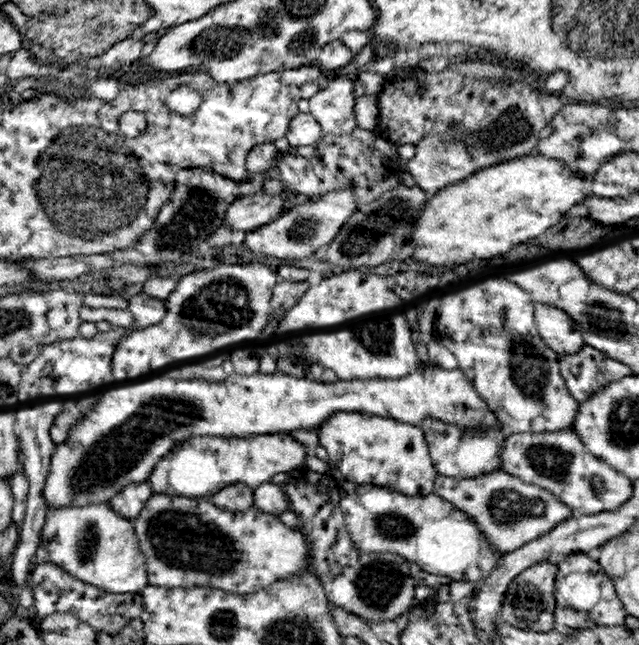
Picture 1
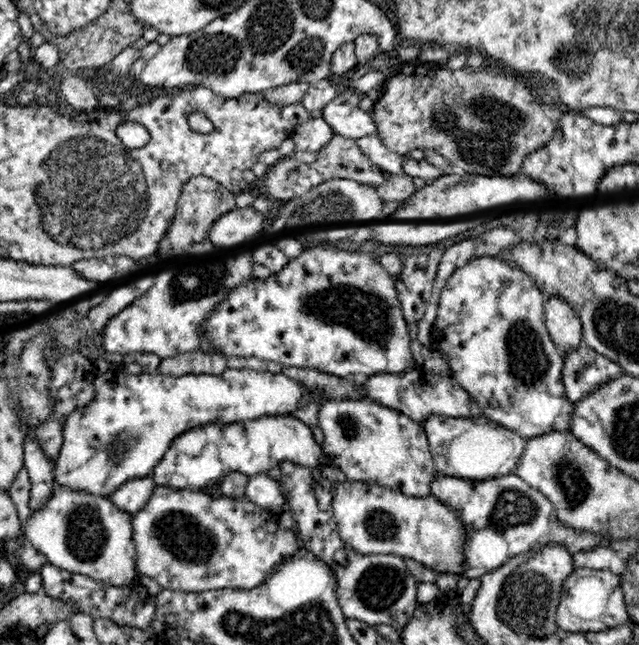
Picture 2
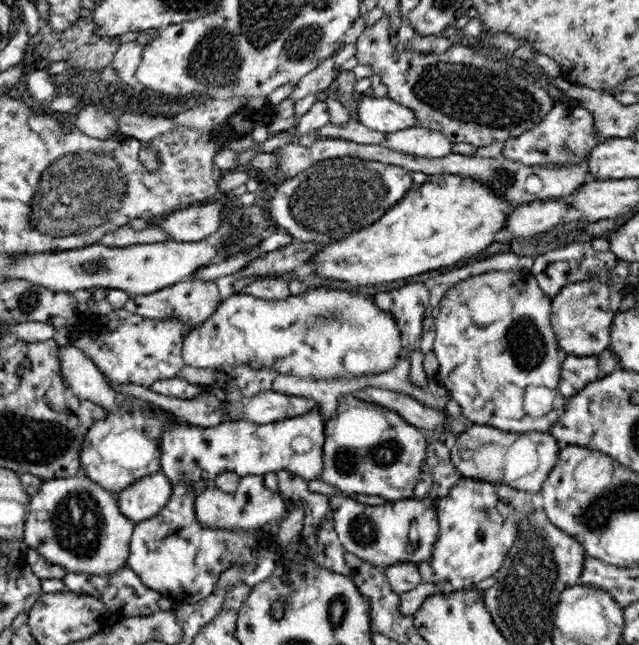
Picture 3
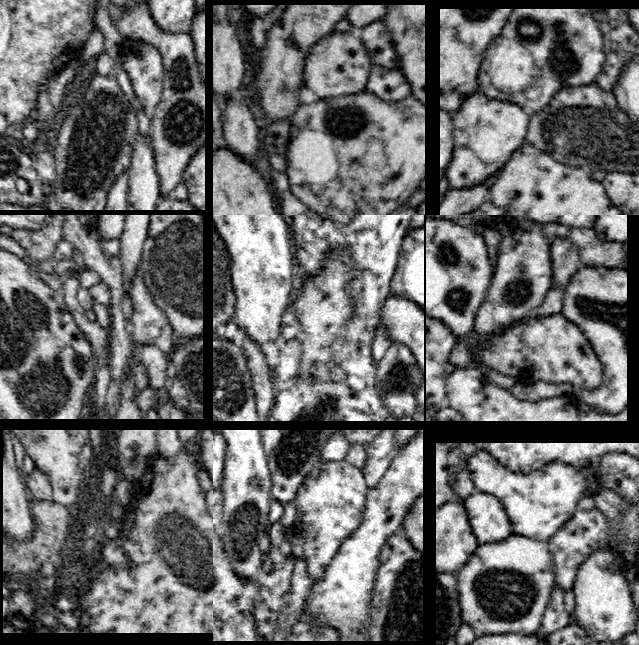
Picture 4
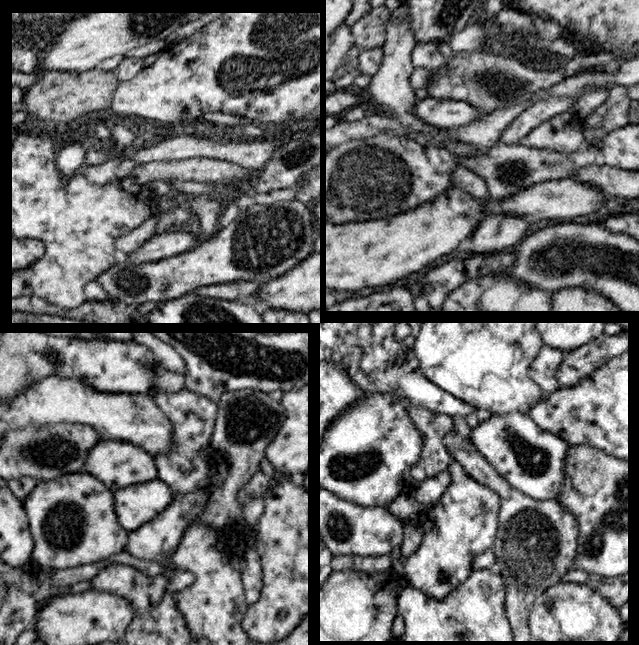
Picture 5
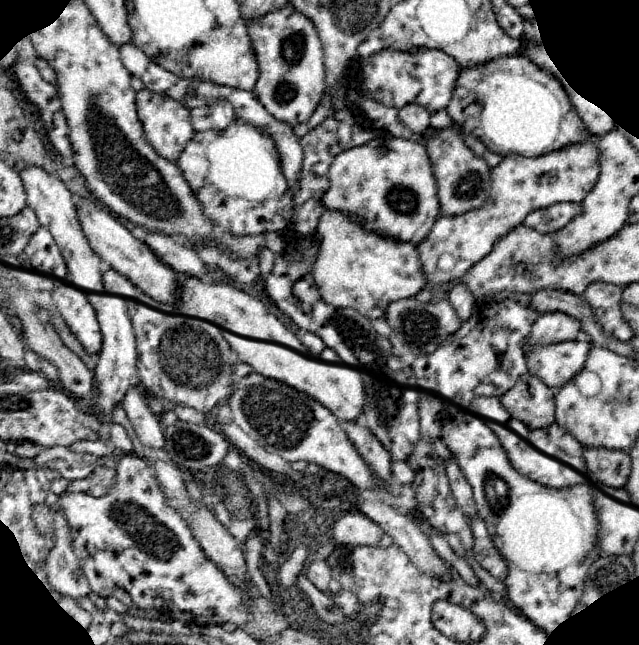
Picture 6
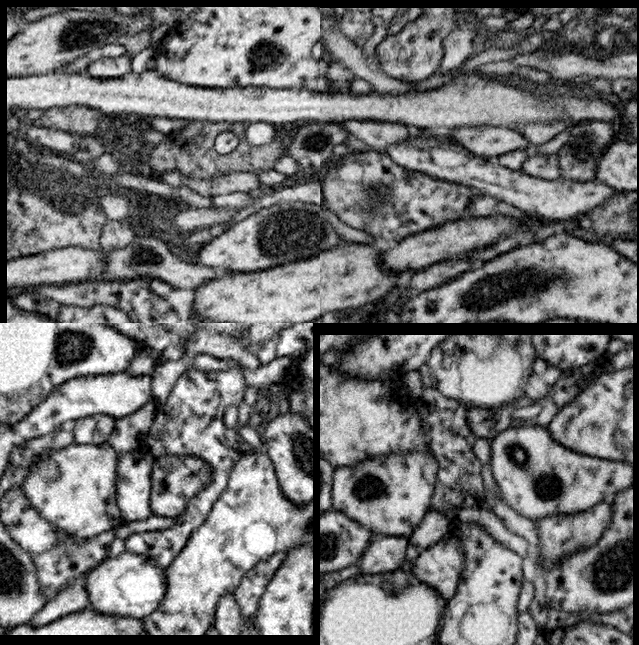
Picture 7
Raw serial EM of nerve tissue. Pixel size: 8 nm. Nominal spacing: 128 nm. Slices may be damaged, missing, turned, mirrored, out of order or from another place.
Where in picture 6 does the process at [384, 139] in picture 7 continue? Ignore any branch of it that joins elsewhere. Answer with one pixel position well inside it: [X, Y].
[149, 430]

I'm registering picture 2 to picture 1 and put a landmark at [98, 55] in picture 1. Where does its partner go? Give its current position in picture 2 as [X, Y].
[99, 59]

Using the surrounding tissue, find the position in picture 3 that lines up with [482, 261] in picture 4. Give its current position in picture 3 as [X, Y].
[384, 493]

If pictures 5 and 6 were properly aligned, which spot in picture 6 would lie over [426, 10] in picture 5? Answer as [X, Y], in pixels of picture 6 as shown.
[25, 420]

